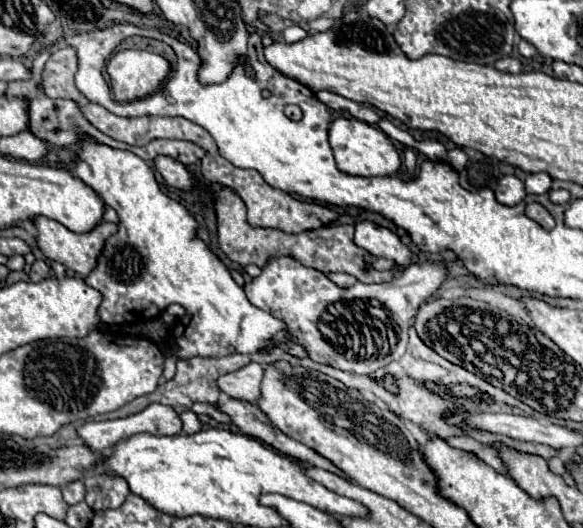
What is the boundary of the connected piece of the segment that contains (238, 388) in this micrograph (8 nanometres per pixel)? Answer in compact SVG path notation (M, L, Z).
M251 361L249 365L241 367L239 371L231 371L227 375L221 375L217 379L217 387L233 399L243 399L243 401L255 403L259 399L261 379L263 379L261 365Z

